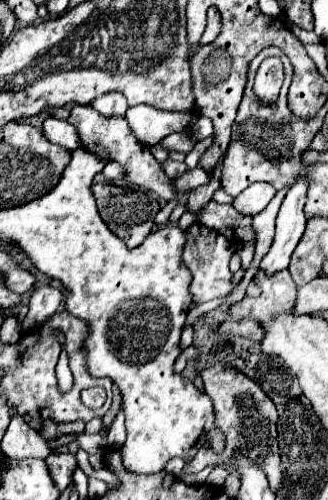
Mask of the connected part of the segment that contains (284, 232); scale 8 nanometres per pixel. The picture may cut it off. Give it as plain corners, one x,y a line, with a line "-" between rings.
301,179
299,183
295,183
291,187
291,191
287,191
287,195
283,199
283,205
277,215
275,241
261,263
263,271
267,271
267,275
275,275
289,267
291,253
297,247
297,243
305,231
305,223
307,223
305,215
303,215
305,193
307,193
307,185

